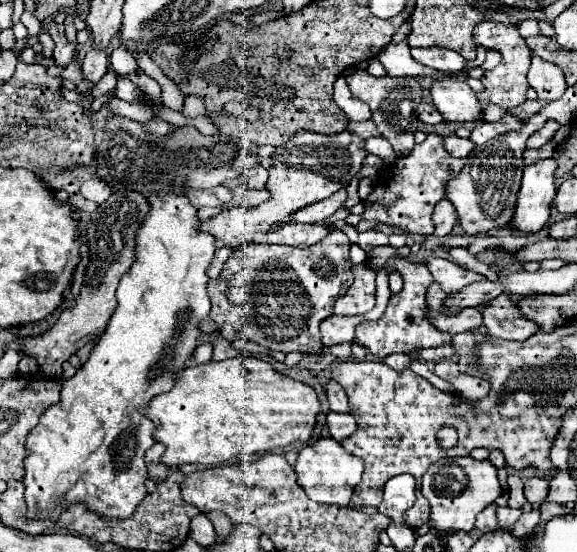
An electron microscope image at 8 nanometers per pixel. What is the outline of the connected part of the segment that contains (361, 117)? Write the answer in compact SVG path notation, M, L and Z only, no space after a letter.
M343 75L335 81L335 103L345 111L345 115L351 121L367 121L367 119L371 119L371 111L369 111L367 103L359 101L359 99L355 99L351 95Z

